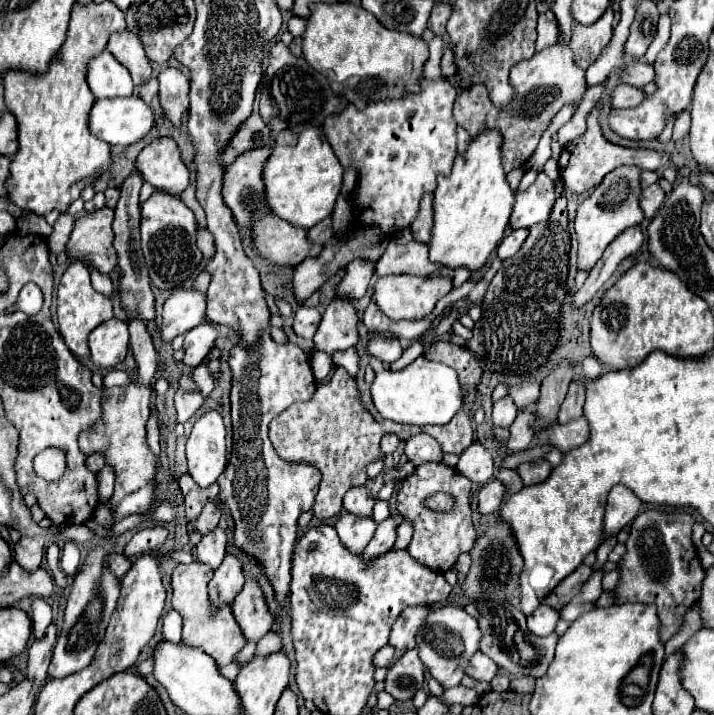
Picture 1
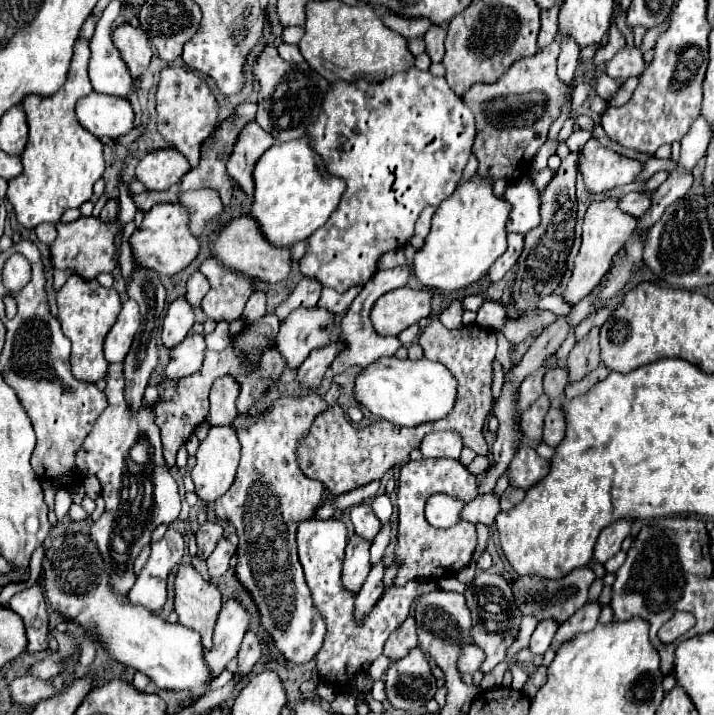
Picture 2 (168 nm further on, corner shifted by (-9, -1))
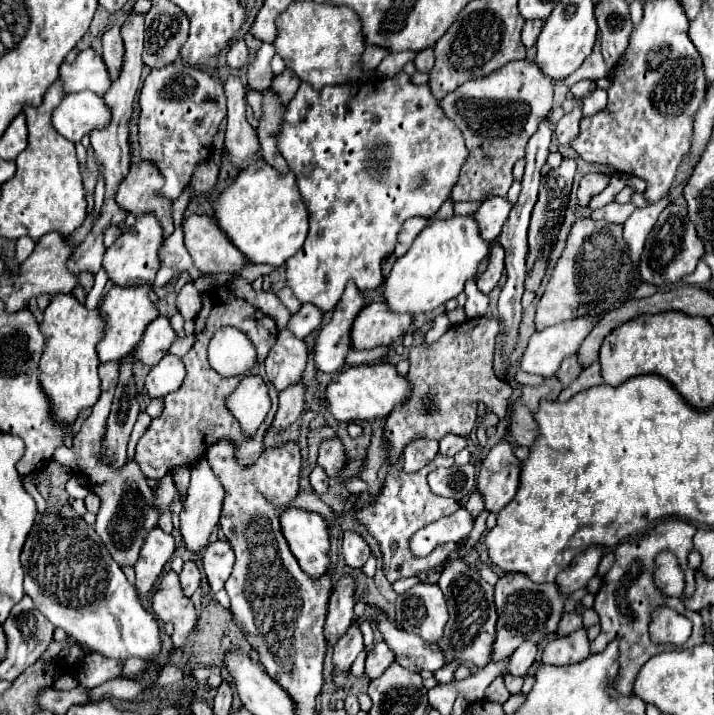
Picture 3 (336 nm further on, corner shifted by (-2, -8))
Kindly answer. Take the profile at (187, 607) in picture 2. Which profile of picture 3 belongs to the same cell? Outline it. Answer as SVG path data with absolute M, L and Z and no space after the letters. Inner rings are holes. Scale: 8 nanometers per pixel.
M174 570L166 572L152 596L152 608L158 620L172 622L174 634L172 642L176 648L182 648L196 624L196 612L190 598L182 594L178 574Z

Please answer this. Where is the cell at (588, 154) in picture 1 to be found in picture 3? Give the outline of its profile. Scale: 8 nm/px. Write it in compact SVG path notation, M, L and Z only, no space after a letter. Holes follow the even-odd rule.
M586 174L586 176L582 176L580 186L578 186L578 204L586 206L592 196L600 194L608 186L608 182L610 182L610 178L606 174Z

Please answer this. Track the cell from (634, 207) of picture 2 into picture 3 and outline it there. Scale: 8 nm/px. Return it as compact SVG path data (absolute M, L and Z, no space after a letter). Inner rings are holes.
M610 202L604 208L598 208L592 212L594 220L606 220L606 222L616 222L616 224L624 224L626 218L634 212L634 204L618 204L618 202Z

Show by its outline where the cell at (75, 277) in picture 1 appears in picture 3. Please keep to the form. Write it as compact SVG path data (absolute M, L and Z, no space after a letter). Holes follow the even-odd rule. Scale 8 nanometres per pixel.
M56 294L52 296L50 306L44 310L40 330L46 336L46 346L38 364L38 380L52 404L54 420L58 424L74 426L78 414L86 408L92 408L100 396L100 360L96 354L96 344L102 336L102 316L98 310L86 310L86 306L74 300L72 294Z

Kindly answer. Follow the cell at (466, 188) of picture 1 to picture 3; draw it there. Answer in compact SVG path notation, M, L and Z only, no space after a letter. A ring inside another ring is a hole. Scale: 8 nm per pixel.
M452 216L450 220L432 220L412 242L410 250L396 260L392 272L384 280L384 302L394 314L430 314L438 306L456 298L468 278L478 274L478 264L488 254L490 244L480 238L476 220L468 216Z

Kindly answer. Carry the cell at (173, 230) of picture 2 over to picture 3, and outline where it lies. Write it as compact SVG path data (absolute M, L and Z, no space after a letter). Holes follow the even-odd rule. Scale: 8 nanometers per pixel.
M146 214L138 216L132 230L118 236L118 240L106 250L102 268L108 274L108 280L112 280L116 286L152 286L156 272L160 268L160 256L158 248L162 246L162 228L156 216Z

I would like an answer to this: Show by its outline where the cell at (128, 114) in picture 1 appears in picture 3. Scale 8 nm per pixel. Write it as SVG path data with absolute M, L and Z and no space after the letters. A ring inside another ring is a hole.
M94 92L66 94L52 112L52 126L72 142L80 142L82 136L90 134L98 124L100 128L110 124L110 110Z

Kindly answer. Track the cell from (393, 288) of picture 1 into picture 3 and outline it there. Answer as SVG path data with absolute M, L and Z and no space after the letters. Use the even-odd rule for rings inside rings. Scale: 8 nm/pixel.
M372 302L358 312L352 324L352 348L372 350L378 346L390 346L410 328L412 318L408 314L392 314L384 302Z

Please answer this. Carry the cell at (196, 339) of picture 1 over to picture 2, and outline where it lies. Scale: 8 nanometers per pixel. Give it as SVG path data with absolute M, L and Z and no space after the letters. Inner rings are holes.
M187 335L183 343L171 349L171 361L167 365L167 377L169 379L181 379L187 375L193 375L205 357L205 335Z

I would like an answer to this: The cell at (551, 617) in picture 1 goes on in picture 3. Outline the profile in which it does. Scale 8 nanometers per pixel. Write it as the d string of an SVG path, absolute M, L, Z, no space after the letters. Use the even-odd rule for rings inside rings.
M532 642L522 644L508 660L508 674L526 676L534 658L536 658L536 644L532 644Z

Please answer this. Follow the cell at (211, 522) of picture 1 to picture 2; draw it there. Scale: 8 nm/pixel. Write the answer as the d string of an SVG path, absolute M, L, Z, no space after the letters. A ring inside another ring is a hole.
M205 521L205 523L197 529L195 537L197 537L197 547L199 547L197 555L199 555L201 559L207 559L209 553L215 549L217 541L223 537L223 527L221 527L219 521Z

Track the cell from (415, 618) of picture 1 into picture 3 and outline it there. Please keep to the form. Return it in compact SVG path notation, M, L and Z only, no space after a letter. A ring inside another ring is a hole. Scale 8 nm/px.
M376 642L366 656L366 670L364 670L364 678L366 680L374 680L378 676L382 676L386 672L386 668L394 662L394 652L390 652L386 642Z

